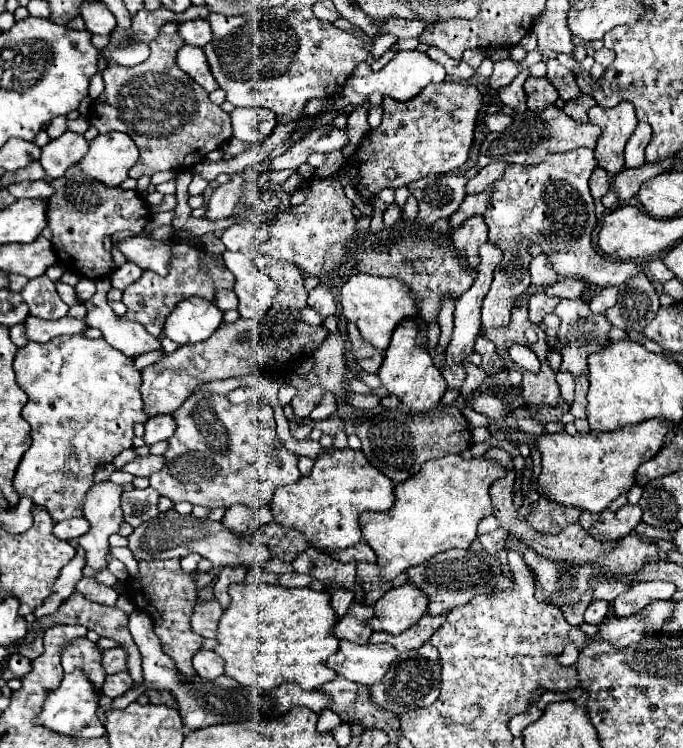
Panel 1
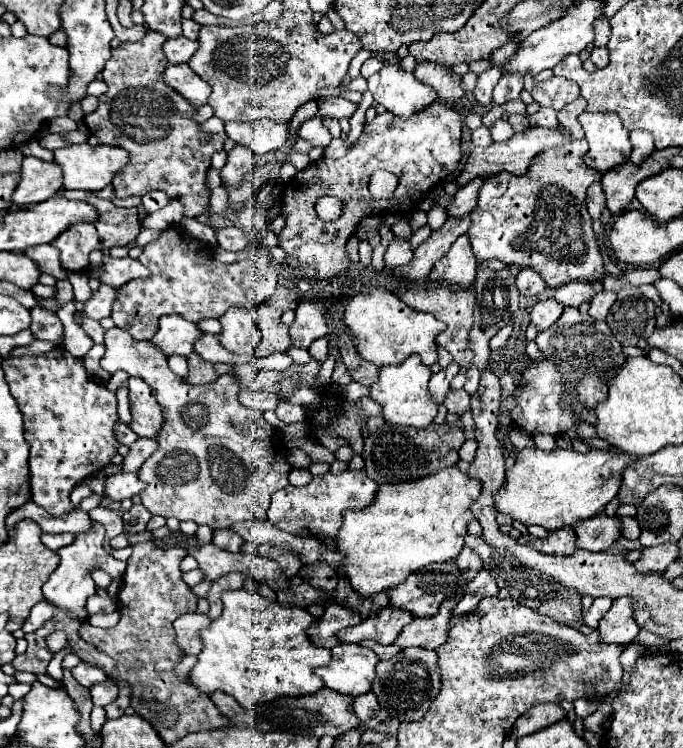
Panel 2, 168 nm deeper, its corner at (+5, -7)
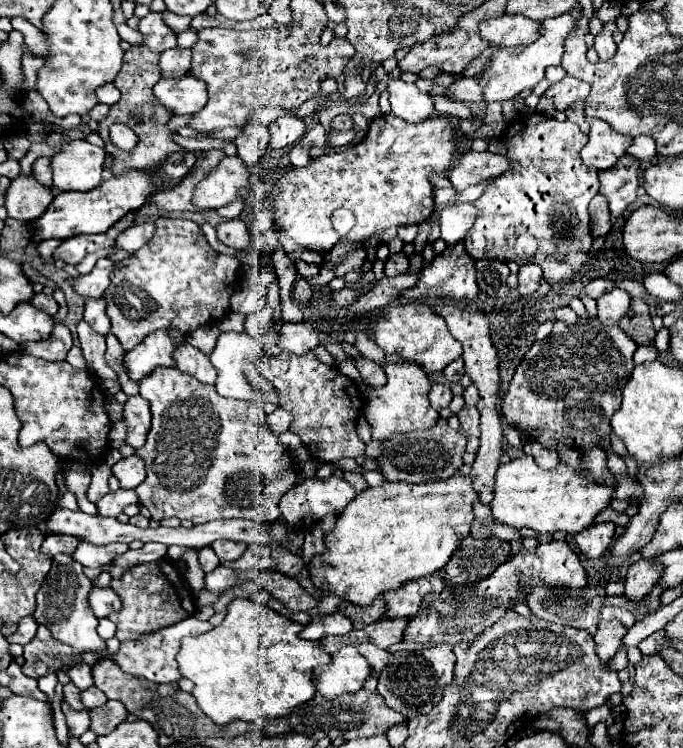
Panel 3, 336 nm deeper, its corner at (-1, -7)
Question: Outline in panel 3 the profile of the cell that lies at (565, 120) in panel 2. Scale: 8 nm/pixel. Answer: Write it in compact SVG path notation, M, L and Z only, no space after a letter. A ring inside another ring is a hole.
M577 100L575 104L571 104L571 106L565 110L565 114L567 114L567 118L569 118L571 122L579 124L579 128L581 128L583 132L589 132L589 124L587 124L587 120L585 120L585 112L583 112L583 102L581 102L581 100Z

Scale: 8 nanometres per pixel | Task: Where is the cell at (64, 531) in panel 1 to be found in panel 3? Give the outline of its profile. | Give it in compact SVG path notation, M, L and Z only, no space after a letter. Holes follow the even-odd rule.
M51 534L51 536L45 538L41 550L49 558L53 558L57 554L73 554L75 548L77 548L77 544L79 544L79 540L73 538L73 536L67 536L67 534Z

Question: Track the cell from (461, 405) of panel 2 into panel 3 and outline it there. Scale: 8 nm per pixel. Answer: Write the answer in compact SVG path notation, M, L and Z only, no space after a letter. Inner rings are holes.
M463 408L457 416L459 416L465 436L479 436L479 410L477 408Z

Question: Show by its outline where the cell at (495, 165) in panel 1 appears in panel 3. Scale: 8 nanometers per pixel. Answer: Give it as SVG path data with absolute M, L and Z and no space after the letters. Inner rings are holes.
M455 204L443 208L439 212L441 240L445 240L447 246L463 242L475 222L475 214L477 210L473 204Z

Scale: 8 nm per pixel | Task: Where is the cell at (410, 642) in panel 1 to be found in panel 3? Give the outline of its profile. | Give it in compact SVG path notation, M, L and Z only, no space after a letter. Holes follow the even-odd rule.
M363 642L363 644L359 644L357 650L359 650L361 656L367 658L369 666L373 668L373 672L381 672L381 670L387 666L389 658L391 658L391 652L381 650L381 648L377 648L375 644L371 644L371 642Z

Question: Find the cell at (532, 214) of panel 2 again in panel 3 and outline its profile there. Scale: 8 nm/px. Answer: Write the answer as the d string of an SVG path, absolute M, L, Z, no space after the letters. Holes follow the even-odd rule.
M519 114L515 116L503 138L507 146L507 158L511 160L511 168L497 176L493 184L487 186L483 196L475 200L477 220L471 234L465 238L465 250L475 260L483 258L499 258L501 262L517 262L523 264L539 264L549 282L563 282L581 270L581 266L589 260L591 234L587 230L587 206L591 198L599 192L597 170L583 166L579 150L587 144L587 134L579 130L577 124L569 120L555 120L543 114Z

